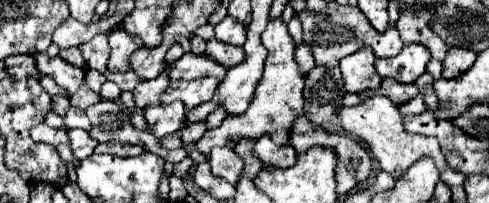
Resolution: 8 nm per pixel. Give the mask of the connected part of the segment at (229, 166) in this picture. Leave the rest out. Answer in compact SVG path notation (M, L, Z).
M233 145L229 147L215 147L209 155L211 171L217 177L227 179L229 183L235 183L243 171L243 159L235 153Z

